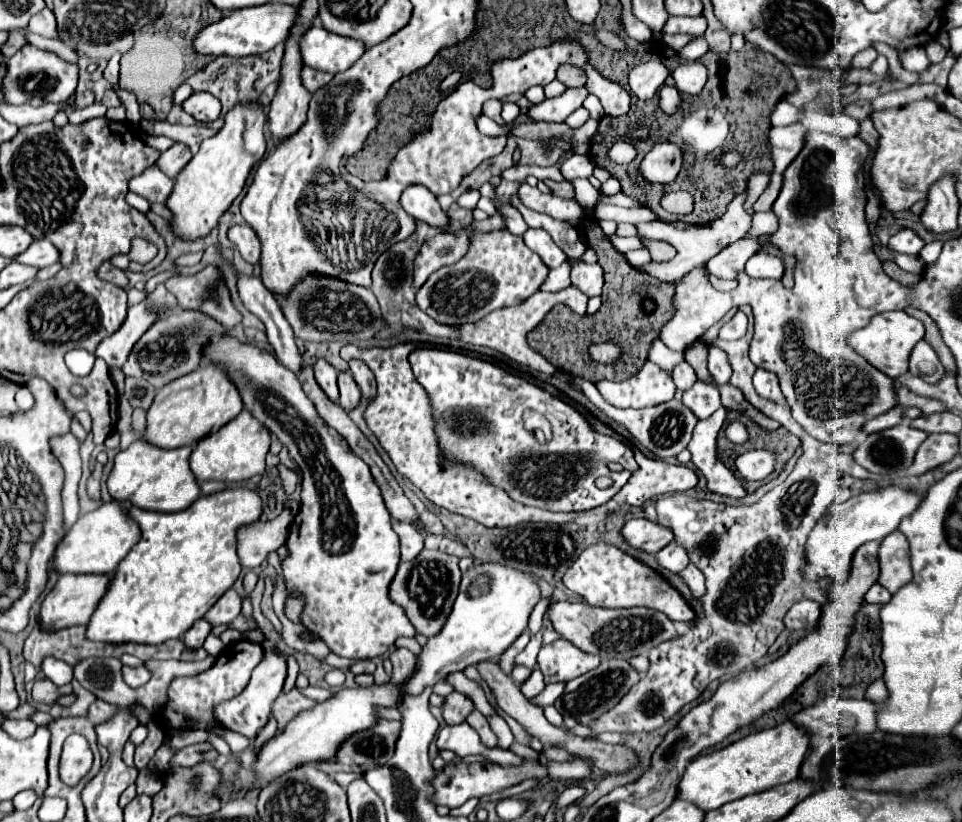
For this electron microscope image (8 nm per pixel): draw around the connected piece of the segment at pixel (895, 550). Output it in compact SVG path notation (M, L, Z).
M899 531L887 535L879 547L879 561L881 573L879 583L889 591L895 593L899 587L911 581L911 561L909 561L909 547L907 539Z

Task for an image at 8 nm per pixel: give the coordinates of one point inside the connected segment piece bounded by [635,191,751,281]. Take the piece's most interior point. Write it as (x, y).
(695, 246)

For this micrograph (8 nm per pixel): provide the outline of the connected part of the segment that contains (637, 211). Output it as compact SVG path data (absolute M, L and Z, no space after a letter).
M597 204L594 212L599 220L613 220L617 223L637 224L656 221L655 214L644 208L623 208L615 205Z

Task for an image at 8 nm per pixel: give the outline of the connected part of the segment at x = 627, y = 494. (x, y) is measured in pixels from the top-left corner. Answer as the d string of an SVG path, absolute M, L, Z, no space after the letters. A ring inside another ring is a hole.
M633 449L639 469L627 485L613 497L613 509L621 505L643 505L651 497L689 491L697 485L697 475L685 465L669 465L659 459L647 459L639 449Z

